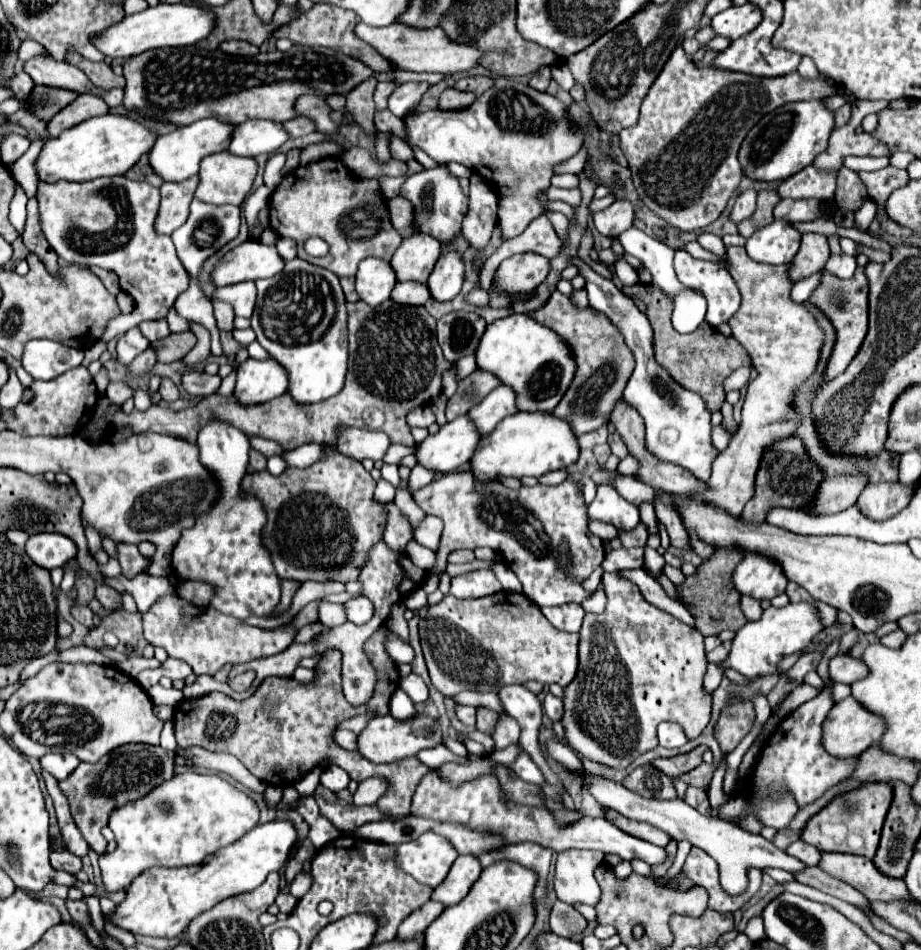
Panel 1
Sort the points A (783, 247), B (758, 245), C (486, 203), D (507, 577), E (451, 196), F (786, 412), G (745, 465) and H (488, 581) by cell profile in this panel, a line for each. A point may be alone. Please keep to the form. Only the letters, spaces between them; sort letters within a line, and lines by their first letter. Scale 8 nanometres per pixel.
A B
C
D
E
F G
H

